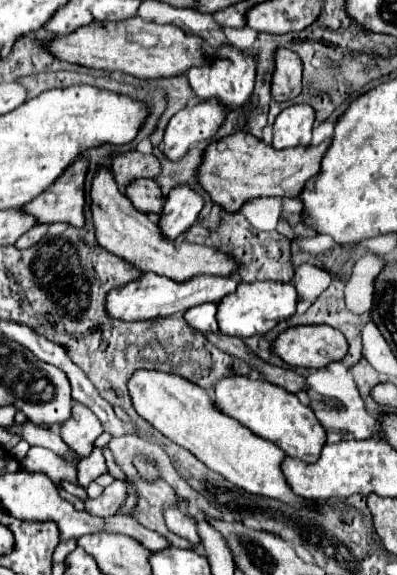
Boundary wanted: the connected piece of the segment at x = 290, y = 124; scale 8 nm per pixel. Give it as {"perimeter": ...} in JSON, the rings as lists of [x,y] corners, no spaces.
{"perimeter":[[[290,105],[286,107],[274,121],[274,149],[310,145],[312,139],[312,123],[314,123],[314,109],[310,105]]]}

